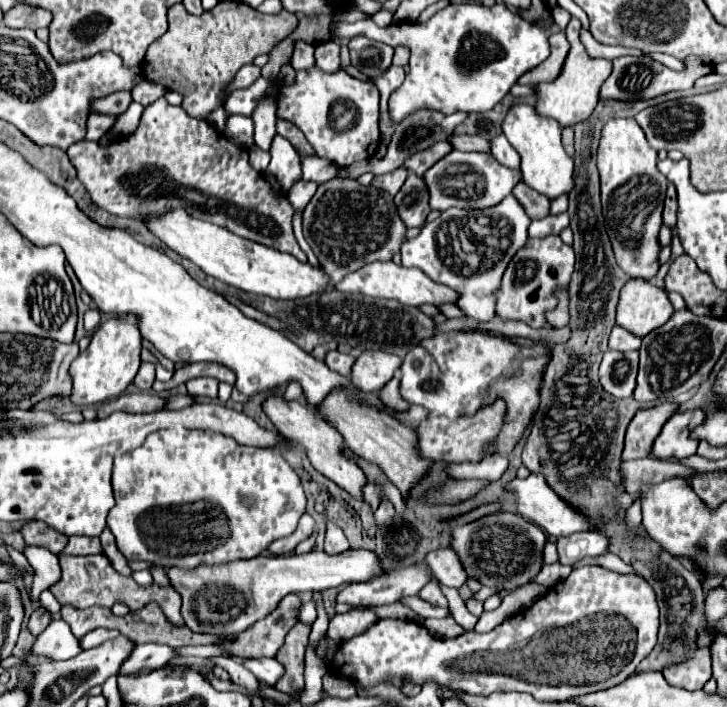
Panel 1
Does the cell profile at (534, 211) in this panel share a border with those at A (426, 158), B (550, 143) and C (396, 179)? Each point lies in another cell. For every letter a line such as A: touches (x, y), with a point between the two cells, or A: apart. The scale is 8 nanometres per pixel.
A: apart
B: touches (536, 190)
C: apart

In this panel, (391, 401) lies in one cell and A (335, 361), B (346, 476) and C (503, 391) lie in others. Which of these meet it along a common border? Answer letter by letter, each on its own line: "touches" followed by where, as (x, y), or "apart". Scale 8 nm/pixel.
A: apart
B: apart
C: touches (399, 390)

